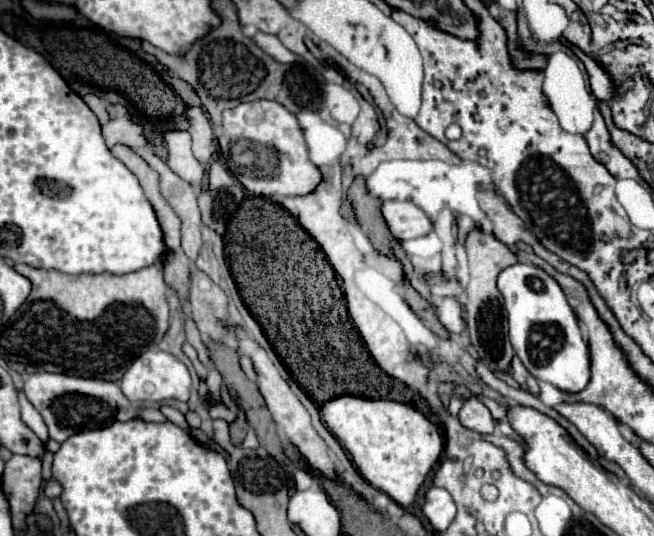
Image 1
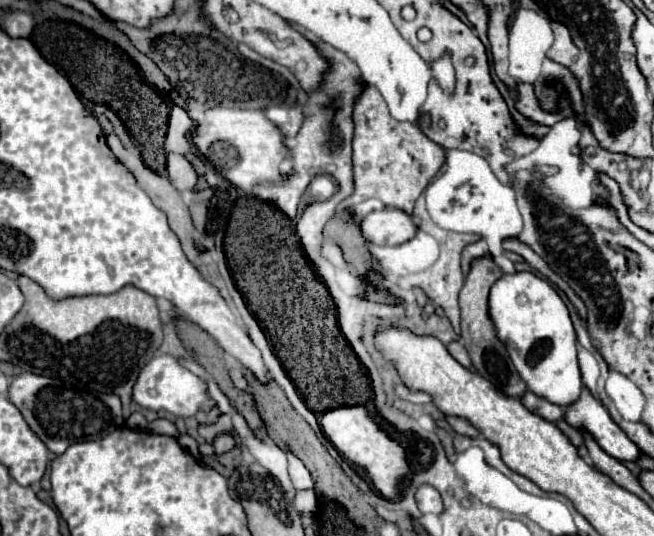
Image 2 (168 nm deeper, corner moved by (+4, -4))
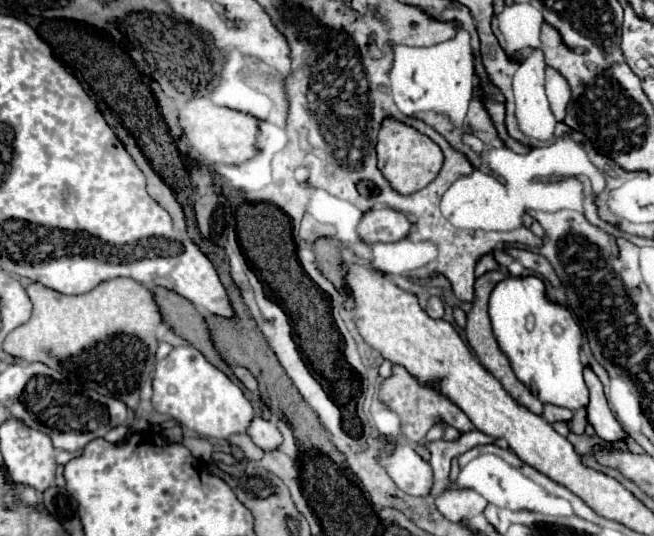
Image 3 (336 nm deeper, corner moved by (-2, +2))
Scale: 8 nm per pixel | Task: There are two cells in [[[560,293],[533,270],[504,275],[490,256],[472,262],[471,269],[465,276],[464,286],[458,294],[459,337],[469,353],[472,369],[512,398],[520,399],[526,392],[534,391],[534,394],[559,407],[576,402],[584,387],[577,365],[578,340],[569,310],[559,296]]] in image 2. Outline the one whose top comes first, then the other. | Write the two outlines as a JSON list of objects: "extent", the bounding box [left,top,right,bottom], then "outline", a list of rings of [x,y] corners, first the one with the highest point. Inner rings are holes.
[{"extent":[458,256,528,399],"outline":[[[484,256],[484,258],[478,258],[472,262],[471,269],[465,276],[464,286],[458,294],[460,307],[459,337],[464,343],[467,353],[469,353],[472,369],[489,380],[493,386],[502,390],[507,396],[520,399],[528,392],[526,382],[523,382],[515,370],[505,345],[497,338],[495,325],[491,320],[488,308],[491,286],[503,275],[502,270],[495,265],[490,256]]]},{"extent":[489,271,582,407],"outline":[[[532,271],[505,274],[491,286],[489,291],[489,314],[494,322],[496,335],[505,345],[515,370],[528,391],[540,395],[544,400],[555,403],[559,407],[566,407],[579,399],[582,387],[581,373],[578,364],[578,340],[569,317],[566,303],[559,296],[559,292],[549,281]]]}]

